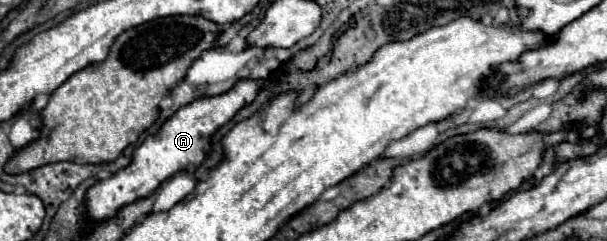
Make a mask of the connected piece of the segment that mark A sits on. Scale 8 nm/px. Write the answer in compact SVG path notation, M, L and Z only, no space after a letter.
M266 76L266 78L244 78L244 80L236 82L232 90L228 90L224 94L204 96L204 98L198 98L198 100L190 102L188 106L182 106L172 118L166 120L166 124L156 134L148 136L144 140L144 144L134 150L130 166L126 166L124 170L112 174L106 180L96 182L88 190L88 194L86 194L88 218L90 220L106 220L106 218L114 216L116 210L122 208L124 204L130 204L130 202L134 202L138 198L144 198L144 196L150 196L172 174L176 174L176 172L192 174L206 160L206 156L210 152L212 136L224 124L228 124L236 116L236 112L240 108L244 108L250 102L254 102L258 92L262 88L270 86L272 82L274 82L272 76Z

